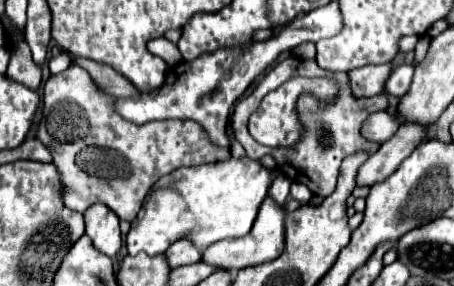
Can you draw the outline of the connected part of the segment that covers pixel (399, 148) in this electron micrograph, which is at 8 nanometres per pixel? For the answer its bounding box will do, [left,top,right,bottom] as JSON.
[356,122,436,186]

